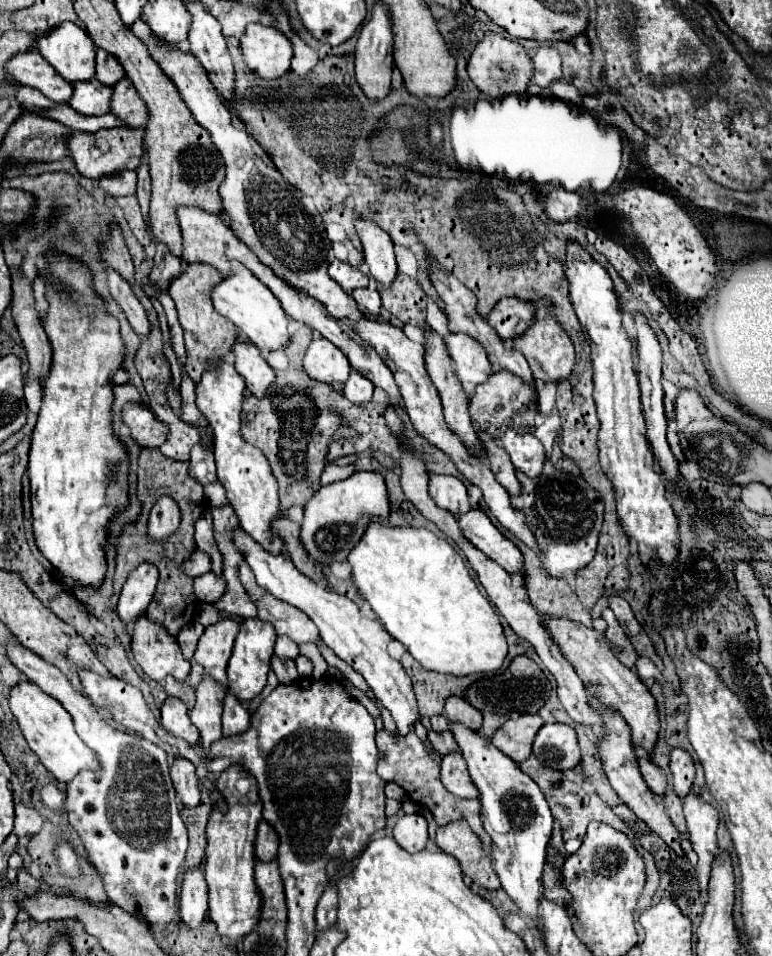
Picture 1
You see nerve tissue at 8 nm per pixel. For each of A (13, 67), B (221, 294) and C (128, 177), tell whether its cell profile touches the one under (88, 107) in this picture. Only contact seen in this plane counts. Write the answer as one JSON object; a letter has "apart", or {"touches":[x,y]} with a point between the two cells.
{"A":{"touches":[71,95]},"B":"apart","C":"apart"}

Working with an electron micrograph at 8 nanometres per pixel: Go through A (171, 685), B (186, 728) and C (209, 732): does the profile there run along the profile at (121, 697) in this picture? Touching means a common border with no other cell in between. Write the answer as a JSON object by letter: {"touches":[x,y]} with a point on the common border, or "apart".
{"A":"apart","B":{"touches":[175,735]},"C":{"touches":[202,748]}}

